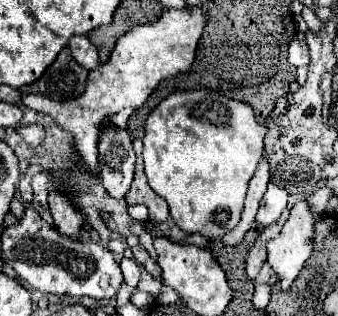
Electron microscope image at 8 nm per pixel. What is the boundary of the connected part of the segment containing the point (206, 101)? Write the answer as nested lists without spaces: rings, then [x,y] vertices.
[[[177,90],[169,94],[149,114],[143,136],[143,162],[145,176],[155,194],[167,204],[175,224],[187,234],[203,234],[209,240],[217,240],[237,226],[243,212],[249,180],[255,174],[257,162],[263,154],[263,138],[269,126],[287,107],[288,94],[278,99],[274,110],[264,124],[255,122],[255,114],[249,104],[239,100],[227,100],[211,90]]]

